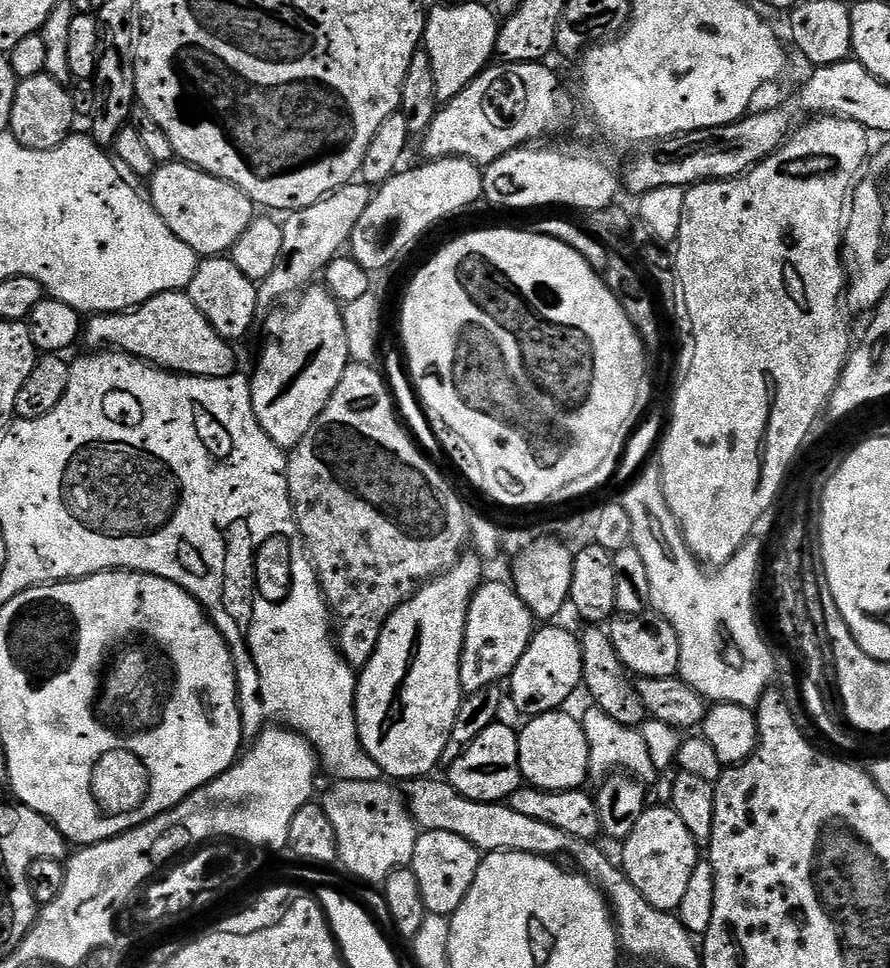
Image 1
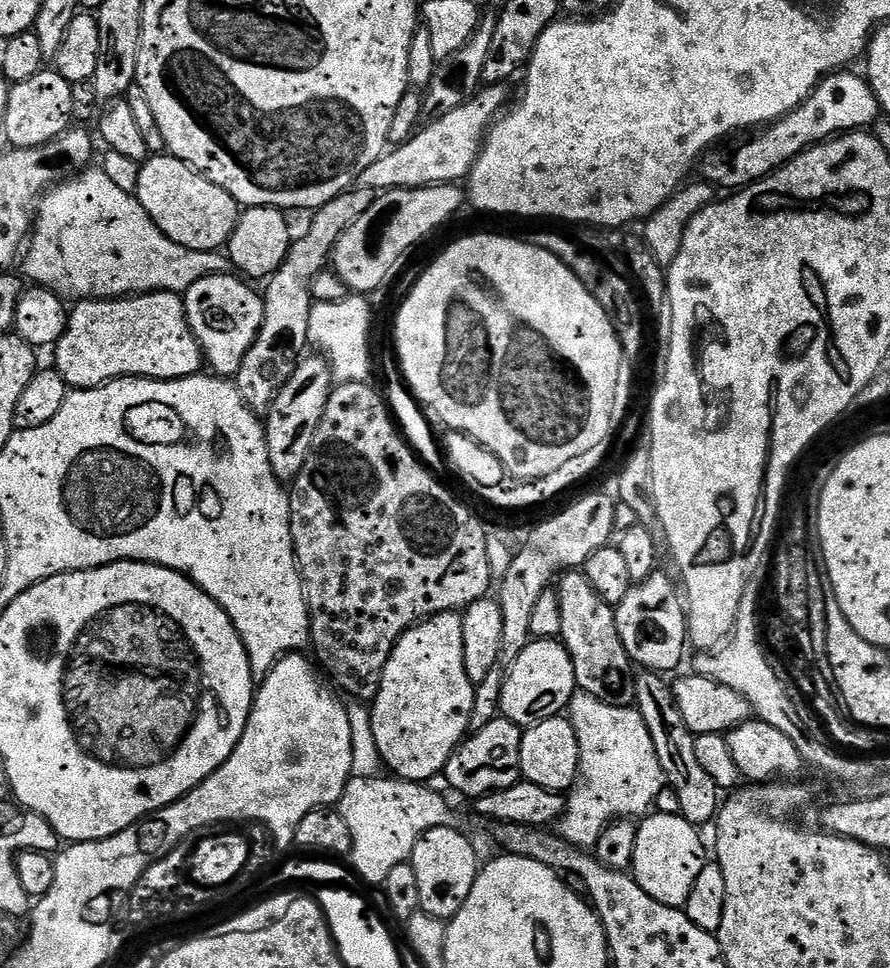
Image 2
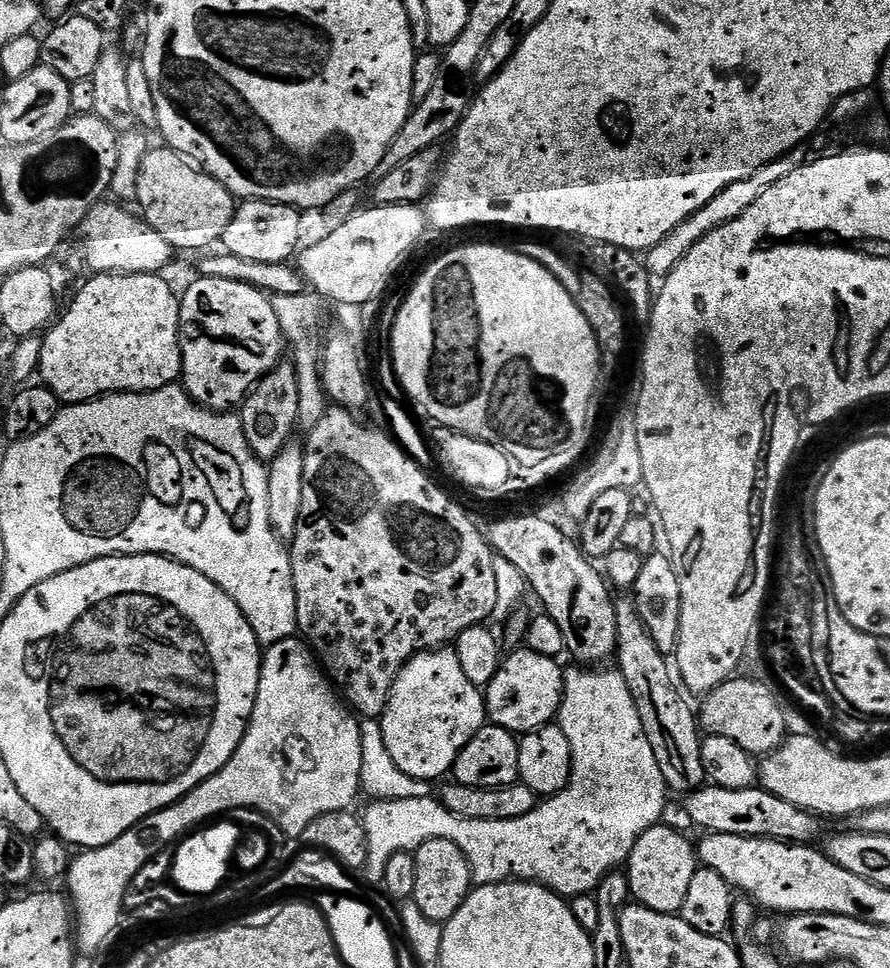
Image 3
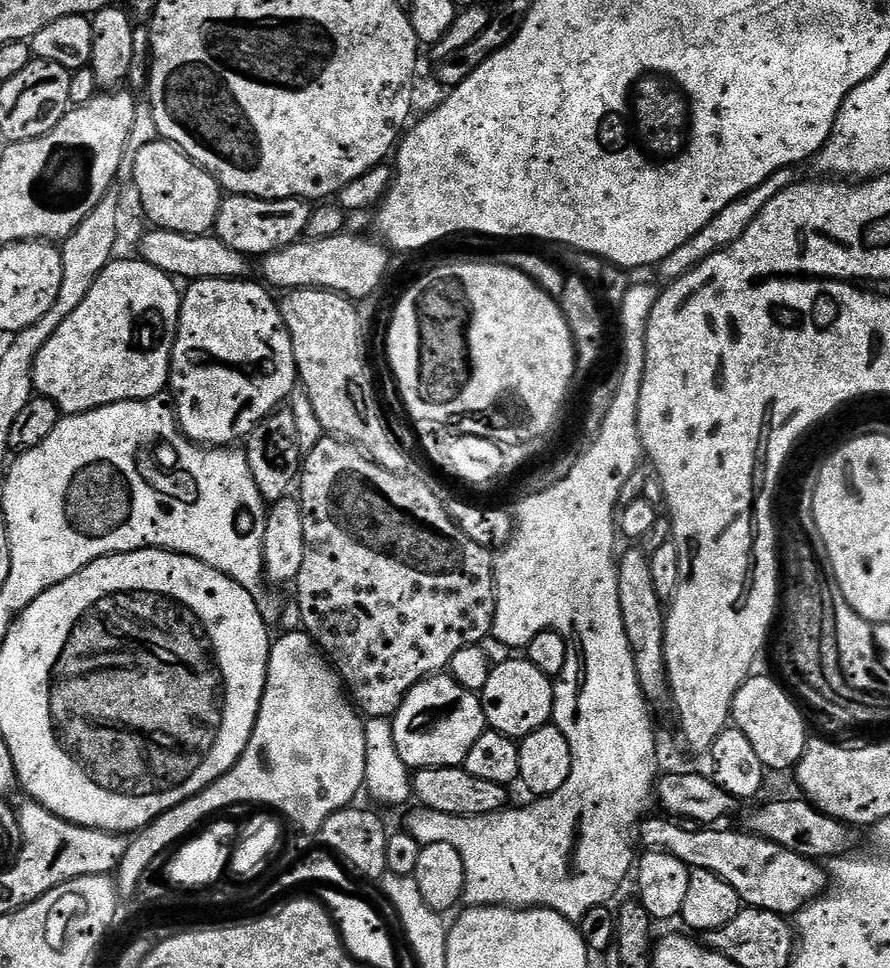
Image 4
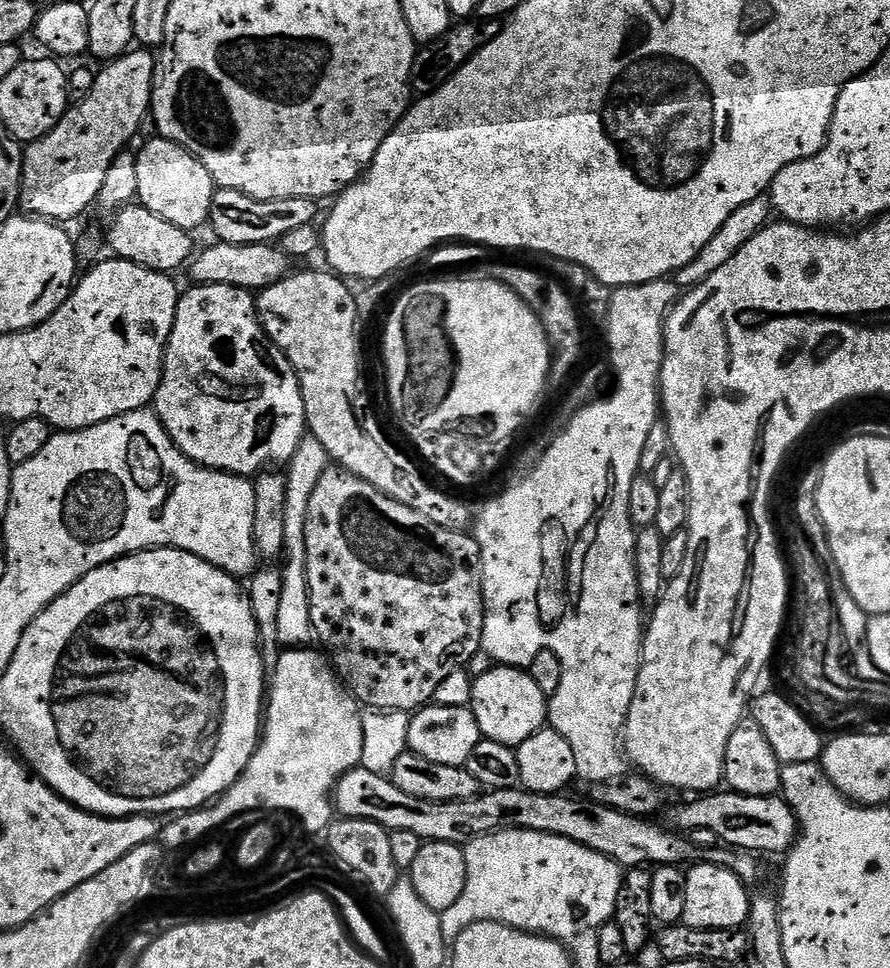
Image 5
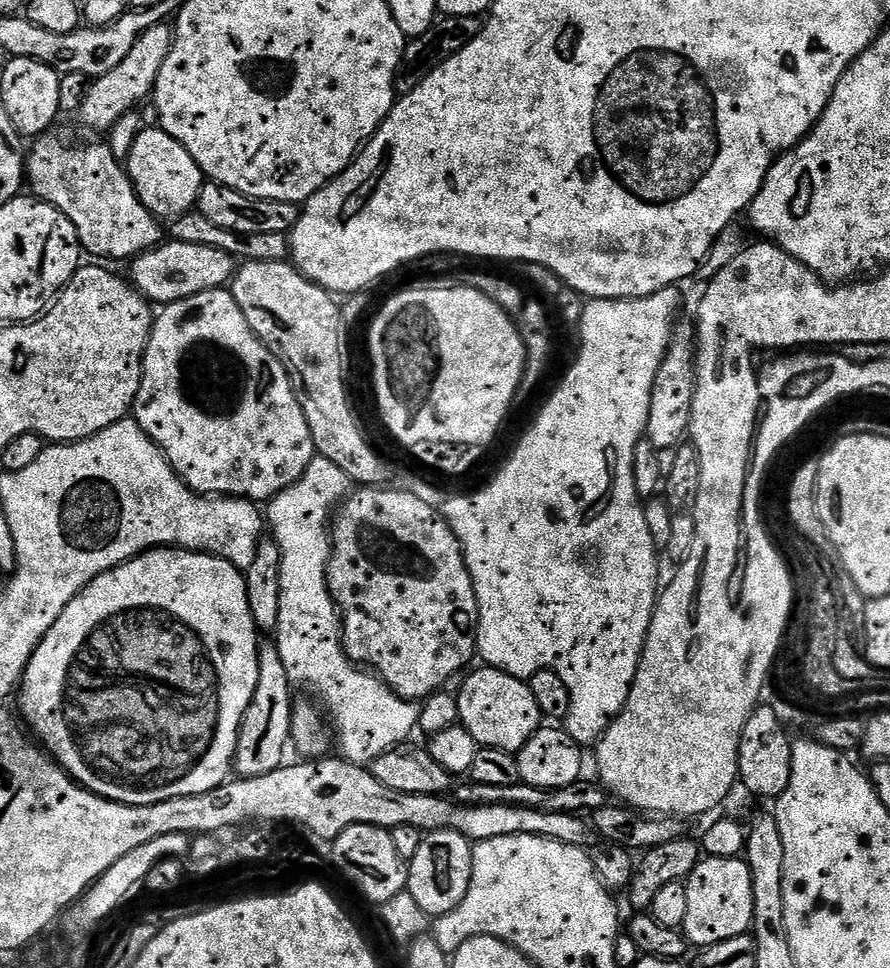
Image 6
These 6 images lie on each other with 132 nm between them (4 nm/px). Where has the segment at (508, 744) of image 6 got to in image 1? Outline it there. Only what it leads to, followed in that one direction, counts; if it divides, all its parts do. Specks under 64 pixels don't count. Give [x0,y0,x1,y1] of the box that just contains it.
[510,626,584,718]

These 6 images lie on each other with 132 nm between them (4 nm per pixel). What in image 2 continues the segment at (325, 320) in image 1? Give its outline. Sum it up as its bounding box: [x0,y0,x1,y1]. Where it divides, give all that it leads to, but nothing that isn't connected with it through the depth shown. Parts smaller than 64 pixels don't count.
[266,354,333,485]

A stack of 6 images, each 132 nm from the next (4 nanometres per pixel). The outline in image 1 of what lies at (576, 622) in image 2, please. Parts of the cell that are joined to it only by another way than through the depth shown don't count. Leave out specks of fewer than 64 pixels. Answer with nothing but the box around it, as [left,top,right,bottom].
[579,626,649,729]

